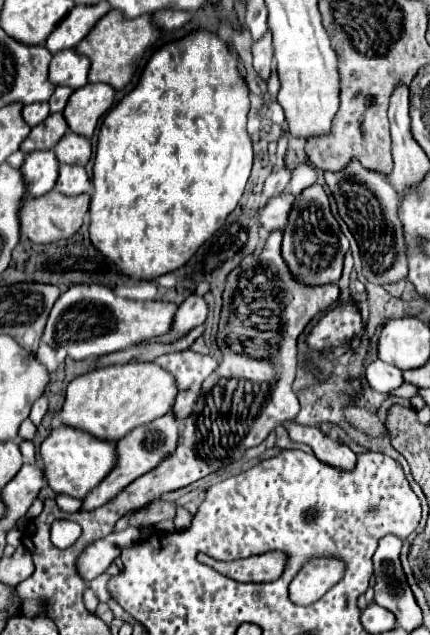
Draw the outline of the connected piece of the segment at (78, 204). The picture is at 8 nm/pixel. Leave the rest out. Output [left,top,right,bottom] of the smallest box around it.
[20,191,90,245]

